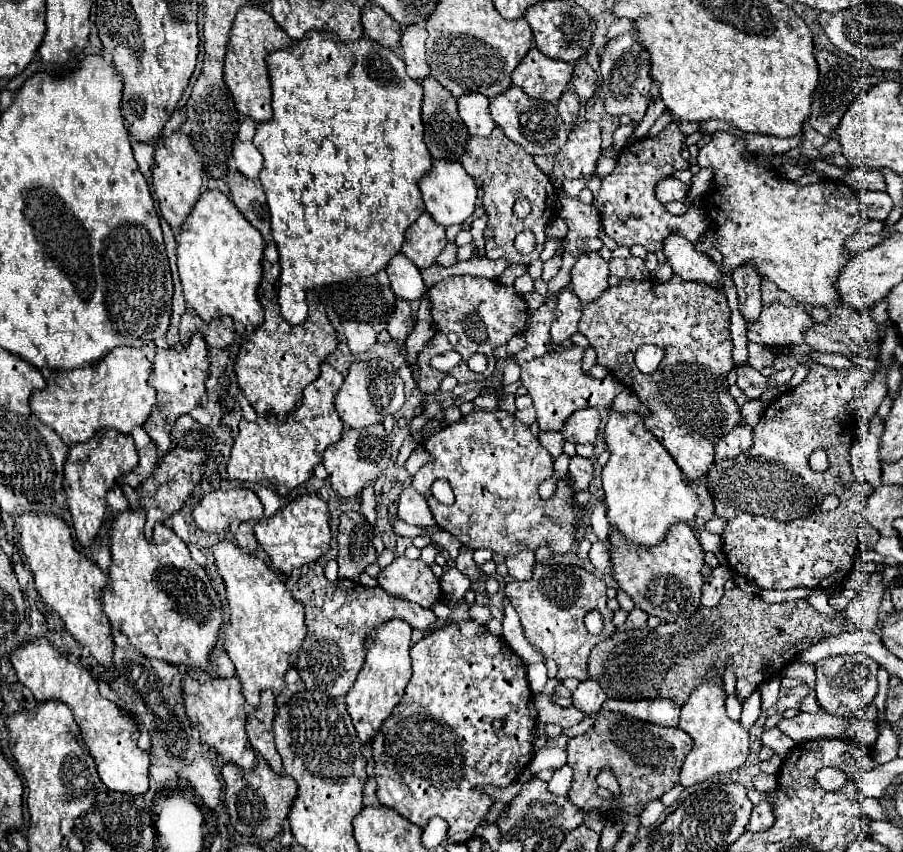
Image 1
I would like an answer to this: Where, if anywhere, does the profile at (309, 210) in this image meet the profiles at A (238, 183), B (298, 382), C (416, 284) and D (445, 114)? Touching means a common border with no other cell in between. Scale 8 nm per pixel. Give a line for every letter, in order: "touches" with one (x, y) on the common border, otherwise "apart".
A: touches (267, 207)
B: touches (278, 288)
C: touches (390, 258)
D: touches (423, 123)

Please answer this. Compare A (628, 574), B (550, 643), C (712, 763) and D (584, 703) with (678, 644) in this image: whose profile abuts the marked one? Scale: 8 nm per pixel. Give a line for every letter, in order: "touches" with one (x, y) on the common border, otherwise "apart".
A: touches (681, 617)
B: touches (592, 648)
C: touches (700, 681)
D: touches (600, 686)

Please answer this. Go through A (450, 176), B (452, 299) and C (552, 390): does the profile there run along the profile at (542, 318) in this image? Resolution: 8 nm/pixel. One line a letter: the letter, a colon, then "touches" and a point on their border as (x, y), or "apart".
A: apart
B: touches (525, 322)
C: touches (536, 356)

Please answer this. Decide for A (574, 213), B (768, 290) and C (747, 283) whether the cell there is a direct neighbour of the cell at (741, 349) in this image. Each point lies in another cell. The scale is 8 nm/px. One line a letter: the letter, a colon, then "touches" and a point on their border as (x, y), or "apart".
A: apart
B: apart
C: touches (742, 317)

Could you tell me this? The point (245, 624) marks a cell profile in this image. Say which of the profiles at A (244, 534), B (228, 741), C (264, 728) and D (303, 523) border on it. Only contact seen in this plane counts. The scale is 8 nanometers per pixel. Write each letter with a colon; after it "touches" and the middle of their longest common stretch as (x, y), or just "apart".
A: touches (240, 546)
B: touches (241, 690)
C: touches (259, 698)
D: touches (274, 570)

